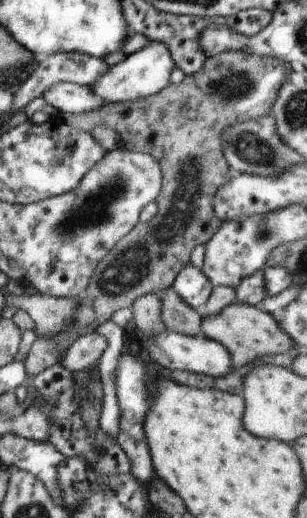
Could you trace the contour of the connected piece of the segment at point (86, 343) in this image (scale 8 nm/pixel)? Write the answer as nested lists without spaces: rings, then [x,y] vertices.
[[[93,332],[90,335],[81,336],[65,352],[61,365],[72,373],[88,370],[98,365],[102,352],[108,348],[106,336]]]

